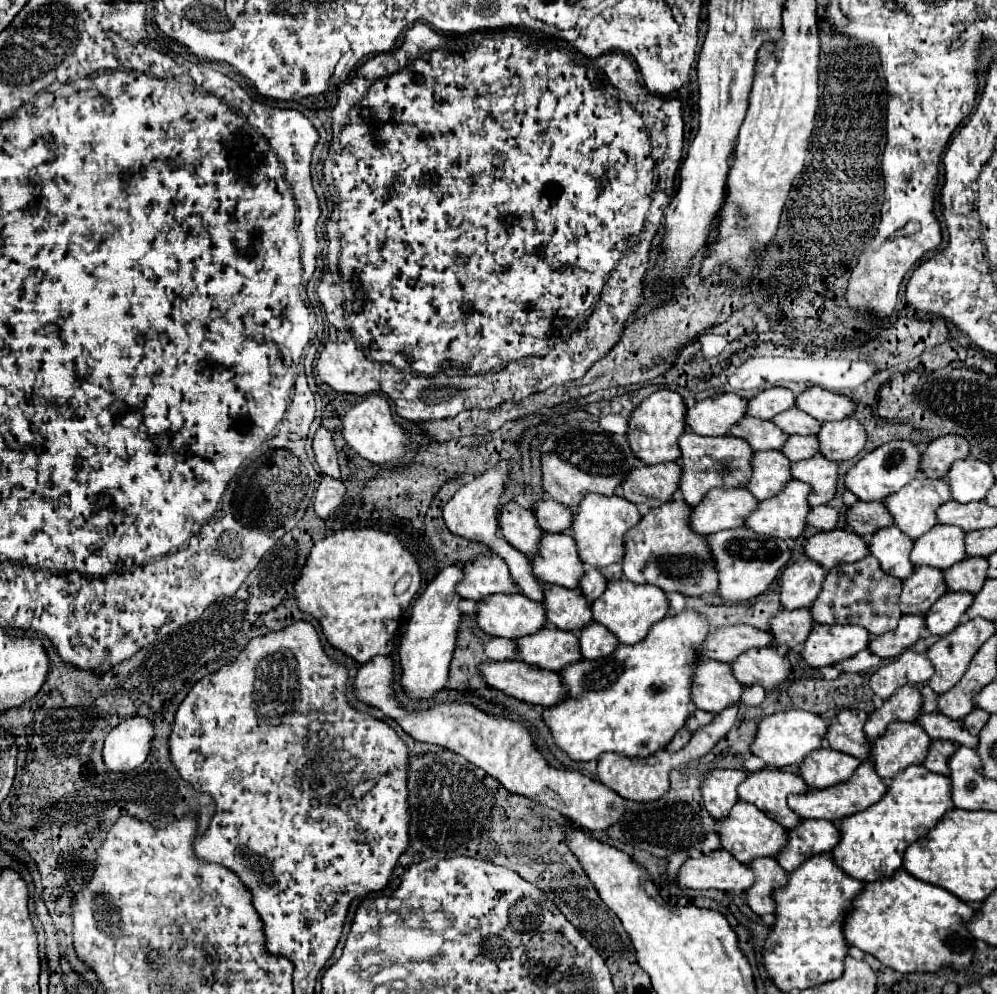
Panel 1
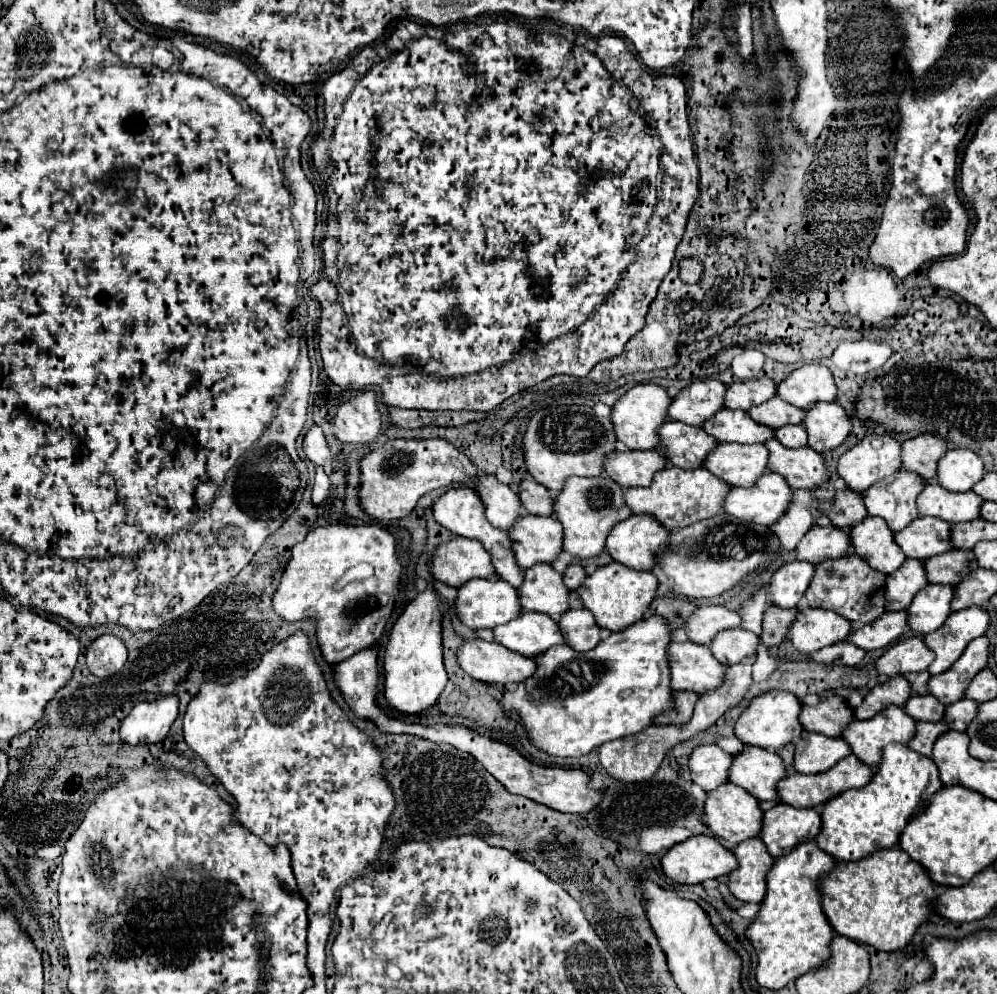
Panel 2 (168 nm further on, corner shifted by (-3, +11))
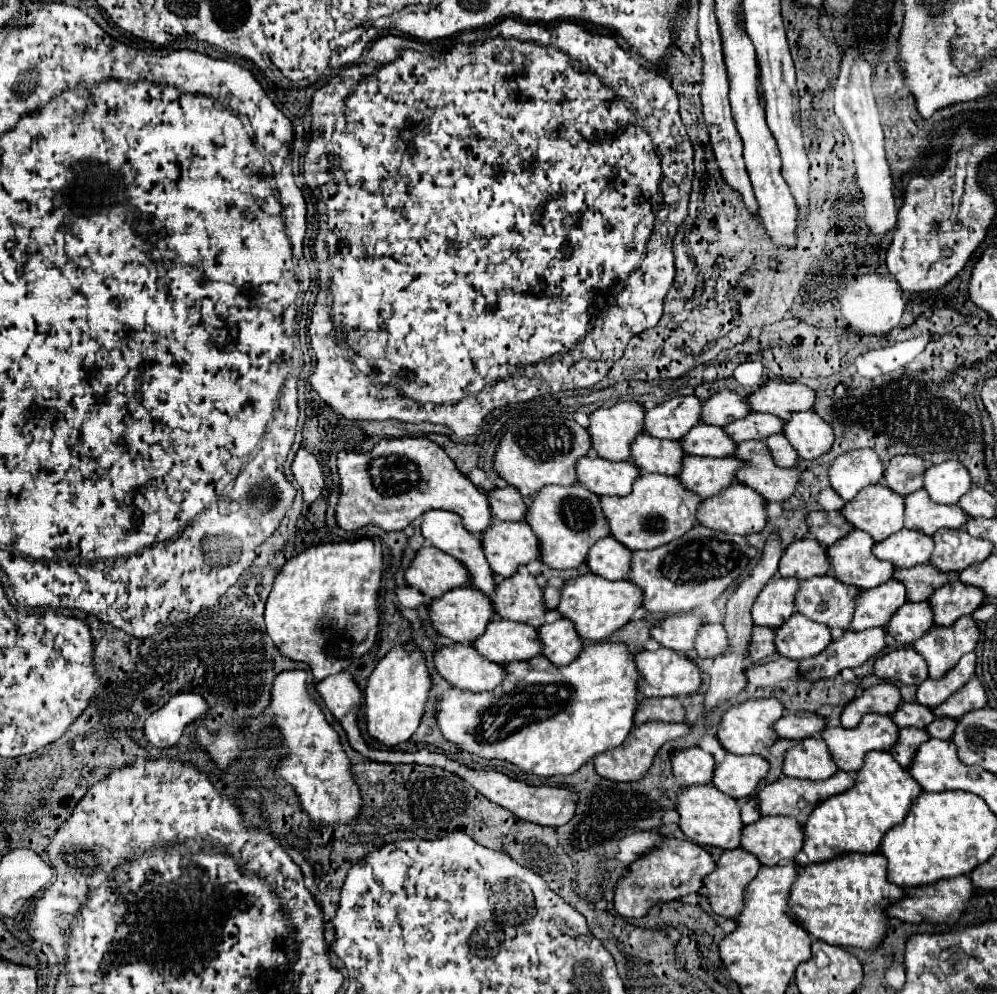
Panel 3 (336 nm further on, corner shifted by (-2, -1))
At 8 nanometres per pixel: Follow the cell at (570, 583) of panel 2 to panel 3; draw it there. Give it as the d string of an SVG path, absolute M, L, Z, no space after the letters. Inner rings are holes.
M548 586L546 592L544 592L544 602L548 602L548 608L556 608L558 602L560 602L560 592L562 588L560 586Z

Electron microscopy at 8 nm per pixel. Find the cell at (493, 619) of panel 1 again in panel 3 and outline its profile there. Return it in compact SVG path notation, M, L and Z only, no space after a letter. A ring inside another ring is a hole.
M474 586L450 590L448 594L432 600L432 604L430 604L430 618L432 618L434 628L442 636L446 636L454 642L476 642L476 638L480 638L484 634L486 626L494 620L494 616L496 616L494 604L490 602L488 596L484 596L484 592L474 590Z

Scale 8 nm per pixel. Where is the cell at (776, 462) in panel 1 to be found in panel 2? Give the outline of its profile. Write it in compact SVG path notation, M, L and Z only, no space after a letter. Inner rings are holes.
M719 444L709 452L703 466L731 486L753 486L767 472L767 460L769 452L763 444Z

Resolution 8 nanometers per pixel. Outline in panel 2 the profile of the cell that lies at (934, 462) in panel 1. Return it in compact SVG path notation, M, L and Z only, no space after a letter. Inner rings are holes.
M919 434L915 438L909 438L901 444L901 462L905 470L915 472L919 478L923 478L925 482L933 482L935 474L937 474L937 462L939 458L949 450L947 442L943 442L941 438L933 438L933 434Z

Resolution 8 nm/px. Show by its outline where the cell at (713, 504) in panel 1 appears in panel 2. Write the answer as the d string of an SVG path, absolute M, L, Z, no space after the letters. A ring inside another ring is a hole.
M665 466L663 470L659 470L657 476L653 476L651 486L627 488L623 492L623 498L633 514L651 514L667 530L679 530L693 522L713 518L715 514L719 514L729 490L731 490L731 486L727 482L713 478L713 474L705 468L681 470L679 466Z

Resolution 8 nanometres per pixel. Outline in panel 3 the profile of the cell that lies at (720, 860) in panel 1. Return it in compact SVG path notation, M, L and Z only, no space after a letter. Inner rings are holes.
M668 838L660 848L630 864L628 874L616 884L614 908L620 916L644 916L648 908L658 900L674 900L692 892L700 892L704 878L712 874L712 870L716 870L716 862L706 848L690 840Z

